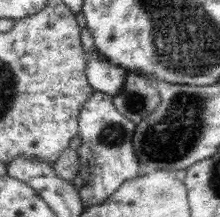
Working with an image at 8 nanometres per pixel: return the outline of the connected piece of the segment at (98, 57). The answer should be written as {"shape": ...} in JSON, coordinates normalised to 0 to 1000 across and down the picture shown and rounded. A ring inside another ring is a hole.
{"shape":[[[395,235],[395,272],[391,341],[427,424],[468,424],[505,447],[541,438],[582,332],[477,276],[459,240]]]}

